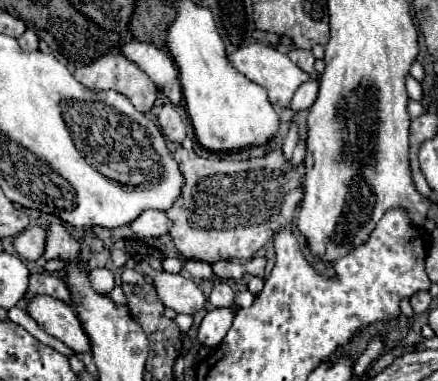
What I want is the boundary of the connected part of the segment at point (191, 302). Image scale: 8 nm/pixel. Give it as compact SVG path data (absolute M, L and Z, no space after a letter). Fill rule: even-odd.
M141 261L139 267L145 275L153 277L159 299L163 301L165 307L171 307L175 313L193 315L195 311L199 311L205 305L205 295L191 279L187 279L183 275L171 275L165 271L157 273L145 261Z

